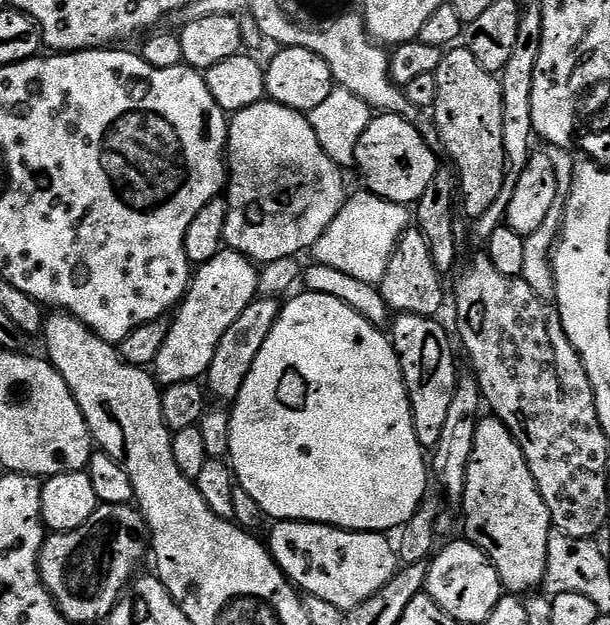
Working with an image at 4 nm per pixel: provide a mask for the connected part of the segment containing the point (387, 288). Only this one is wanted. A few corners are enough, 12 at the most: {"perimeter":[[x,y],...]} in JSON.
{"perimeter":[[422,231],[403,232],[378,289],[392,312],[435,317],[443,279]]}

